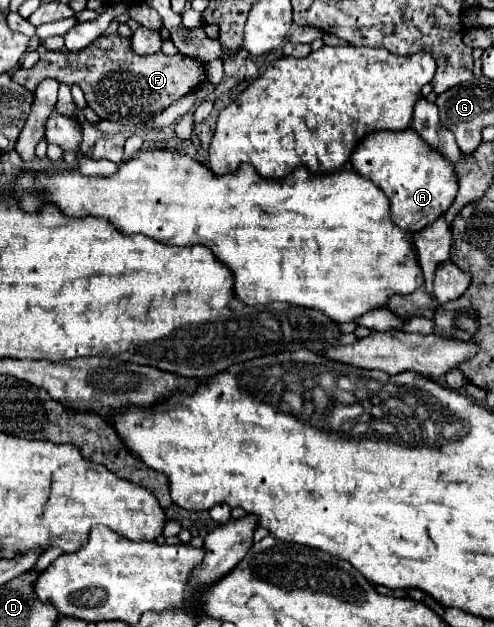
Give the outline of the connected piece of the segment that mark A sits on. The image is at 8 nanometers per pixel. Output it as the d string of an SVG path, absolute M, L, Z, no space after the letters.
M414 129L374 131L366 135L352 153L352 167L366 179L384 189L392 201L394 223L410 233L432 225L456 199L458 179L456 165L448 161L436 147L422 141Z

